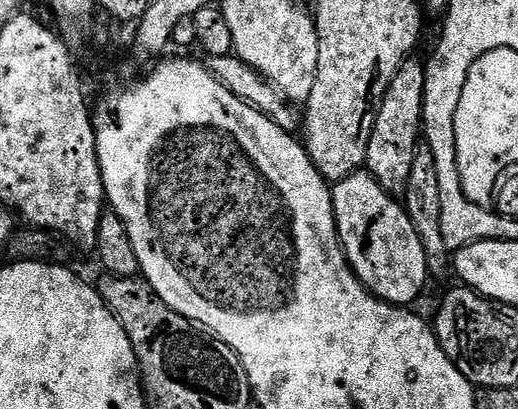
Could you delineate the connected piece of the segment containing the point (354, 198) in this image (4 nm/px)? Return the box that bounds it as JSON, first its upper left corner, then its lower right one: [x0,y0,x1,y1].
[332,171,428,306]

